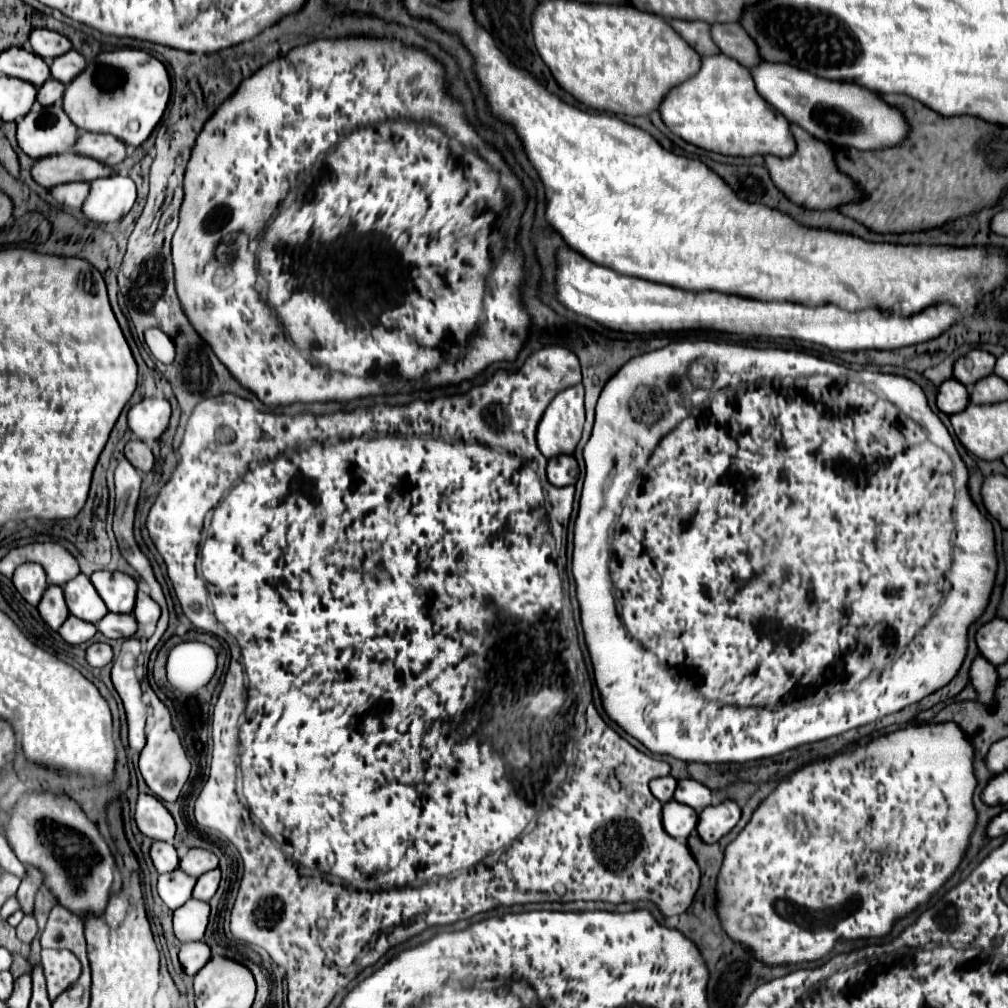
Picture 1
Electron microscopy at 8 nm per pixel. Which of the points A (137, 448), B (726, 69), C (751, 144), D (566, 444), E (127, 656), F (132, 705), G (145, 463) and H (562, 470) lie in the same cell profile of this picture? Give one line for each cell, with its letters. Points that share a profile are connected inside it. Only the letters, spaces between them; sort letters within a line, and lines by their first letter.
A G
B C
D
E F
H

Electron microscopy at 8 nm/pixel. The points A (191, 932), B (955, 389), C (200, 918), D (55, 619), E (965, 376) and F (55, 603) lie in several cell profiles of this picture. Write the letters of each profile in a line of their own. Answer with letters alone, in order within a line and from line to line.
A C
B
D F
E

